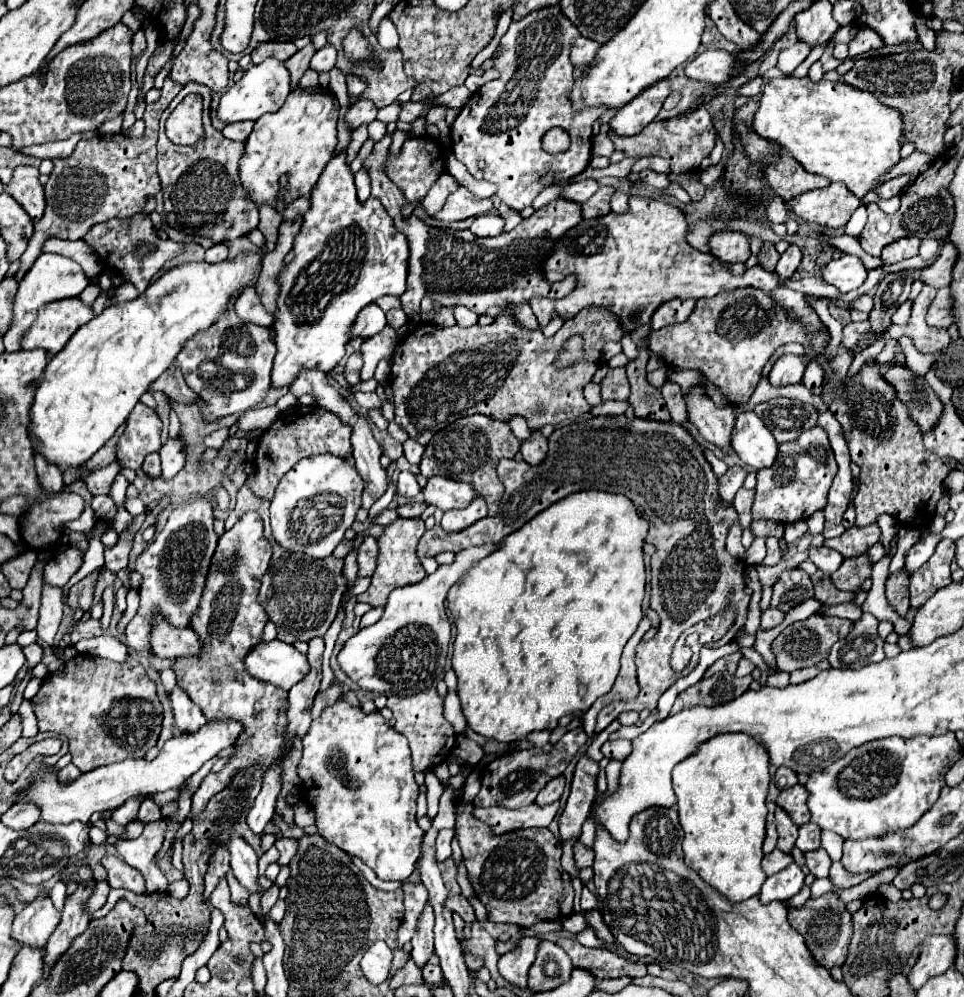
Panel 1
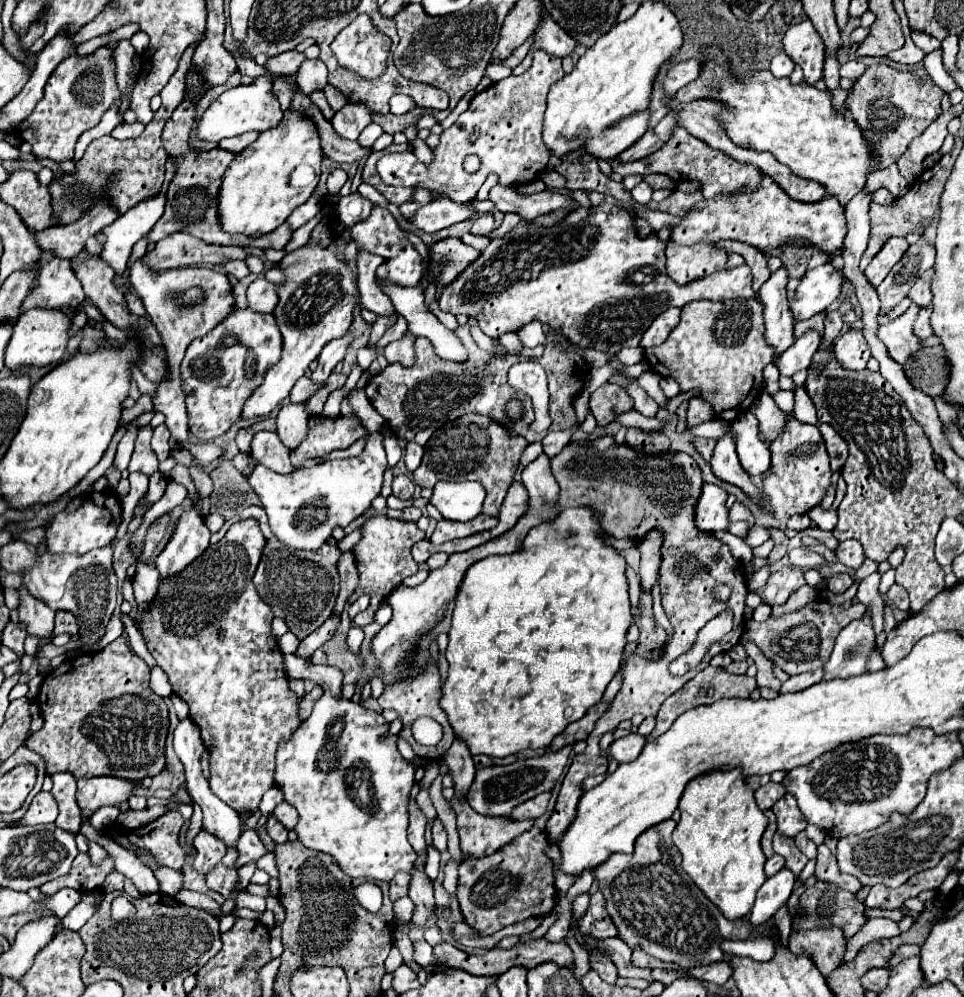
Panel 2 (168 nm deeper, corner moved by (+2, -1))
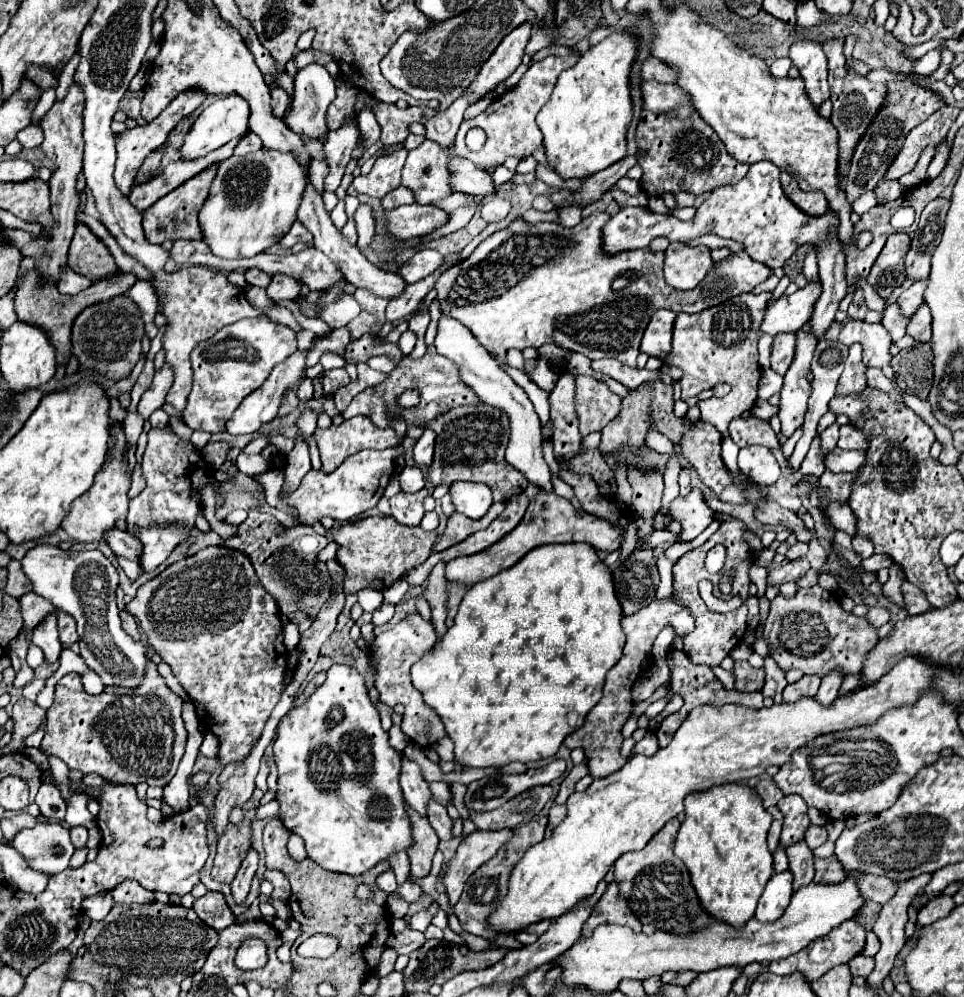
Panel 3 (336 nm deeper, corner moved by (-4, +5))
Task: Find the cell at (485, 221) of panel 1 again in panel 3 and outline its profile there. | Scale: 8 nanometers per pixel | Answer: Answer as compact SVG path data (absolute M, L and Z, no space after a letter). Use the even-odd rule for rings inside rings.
M493 197L489 201L483 203L481 207L481 217L487 221L487 223L493 223L493 221L503 221L507 217L511 209L511 201L509 199L501 199L501 197Z

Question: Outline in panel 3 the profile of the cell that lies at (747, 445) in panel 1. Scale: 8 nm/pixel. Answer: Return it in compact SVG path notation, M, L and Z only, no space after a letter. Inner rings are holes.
M761 445L745 447L739 451L739 469L757 485L775 485L781 473L775 455Z

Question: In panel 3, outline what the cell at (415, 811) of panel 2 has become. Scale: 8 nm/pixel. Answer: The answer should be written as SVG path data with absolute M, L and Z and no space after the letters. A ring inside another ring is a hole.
M401 753L401 789L403 789L403 795L405 795L405 801L415 809L419 811L421 815L425 815L425 807L427 807L427 801L431 799L431 791L429 791L429 785L421 773L421 767L407 759L403 753Z

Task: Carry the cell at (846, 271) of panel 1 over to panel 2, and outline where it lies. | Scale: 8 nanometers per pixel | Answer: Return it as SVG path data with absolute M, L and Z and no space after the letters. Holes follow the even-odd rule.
M831 263L819 265L805 273L797 287L797 299L789 305L795 319L809 319L815 313L825 311L841 295L845 275Z

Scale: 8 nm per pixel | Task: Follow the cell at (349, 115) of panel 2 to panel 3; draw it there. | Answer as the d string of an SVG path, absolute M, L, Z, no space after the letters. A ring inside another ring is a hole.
M353 121L345 123L341 129L331 131L323 147L325 163L329 165L329 175L325 177L325 191L335 191L341 183L347 163L351 161L351 151L357 145L357 125Z

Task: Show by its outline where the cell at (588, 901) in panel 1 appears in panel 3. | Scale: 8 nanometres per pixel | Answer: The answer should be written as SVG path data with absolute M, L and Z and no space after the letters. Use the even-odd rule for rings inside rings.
M613 881L609 883L605 895L599 899L599 903L593 907L593 913L589 921L583 925L583 935L591 937L593 929L603 923L613 923L613 925L627 925L641 933L641 921L631 913L625 897L619 893L619 885Z

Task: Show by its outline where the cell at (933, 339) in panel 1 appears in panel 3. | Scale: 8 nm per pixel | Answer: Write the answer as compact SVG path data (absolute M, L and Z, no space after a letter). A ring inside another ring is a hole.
M847 321L839 333L839 343L851 347L859 343L863 347L863 361L867 367L885 367L891 363L889 347L891 335L881 323L863 323L863 321Z

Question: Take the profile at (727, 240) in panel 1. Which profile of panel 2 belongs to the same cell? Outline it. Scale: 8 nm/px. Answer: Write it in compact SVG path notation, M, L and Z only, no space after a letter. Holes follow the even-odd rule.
M677 243L667 245L667 273L679 285L725 269L727 259L727 251L715 243L695 243L689 247Z

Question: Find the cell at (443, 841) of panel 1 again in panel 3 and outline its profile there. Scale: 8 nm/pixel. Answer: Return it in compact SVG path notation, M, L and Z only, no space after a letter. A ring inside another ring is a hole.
M435 799L429 801L427 819L429 819L429 823L431 823L431 827L435 829L435 833L437 833L439 839L451 839L451 827L453 827L453 821L449 819L447 809L445 809L441 803L437 803Z

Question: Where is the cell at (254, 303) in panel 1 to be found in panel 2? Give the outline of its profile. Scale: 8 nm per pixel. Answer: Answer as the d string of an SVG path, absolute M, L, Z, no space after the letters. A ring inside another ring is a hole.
M263 277L255 279L249 287L247 287L247 307L251 311L257 313L273 313L273 309L277 307L277 291L275 285L265 281Z

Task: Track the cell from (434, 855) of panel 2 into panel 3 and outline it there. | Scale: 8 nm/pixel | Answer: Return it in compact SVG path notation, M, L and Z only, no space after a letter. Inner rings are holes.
M427 909L427 913L413 913L413 915L409 917L409 921L407 921L407 927L423 933L423 931L427 929L427 925L431 923L433 911L435 911L435 909Z

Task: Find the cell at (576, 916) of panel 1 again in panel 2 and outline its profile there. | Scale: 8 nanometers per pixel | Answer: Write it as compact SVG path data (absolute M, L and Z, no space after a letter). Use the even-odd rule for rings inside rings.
M591 935L585 937L585 945L595 947L595 943L603 943L607 951L611 951L611 961L617 965L618 975L625 978L639 978L651 981L651 971L648 968L639 968L631 965L631 949L617 937L611 939L595 939Z

